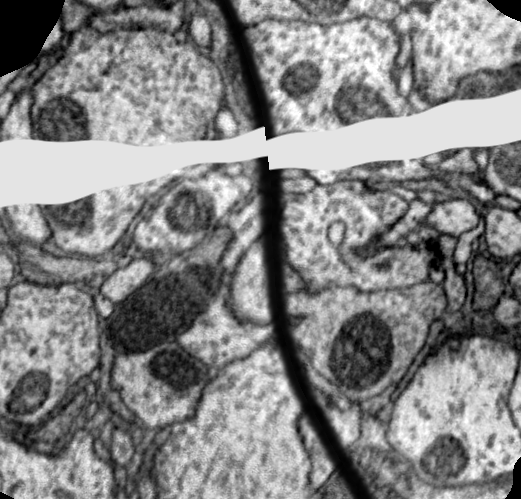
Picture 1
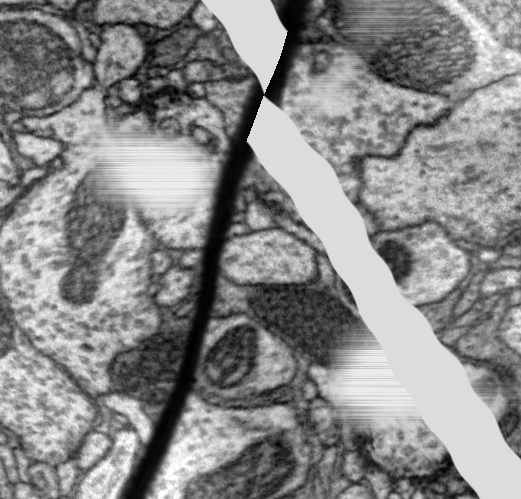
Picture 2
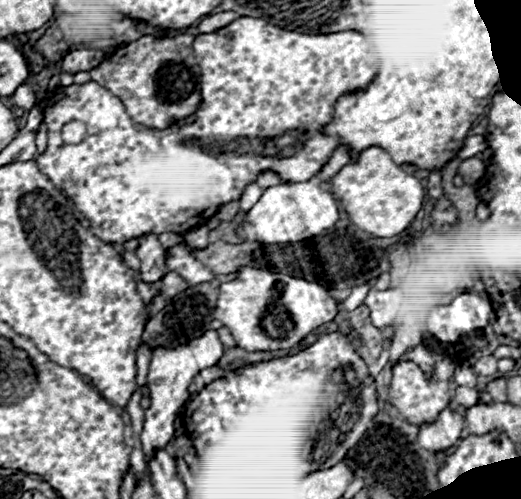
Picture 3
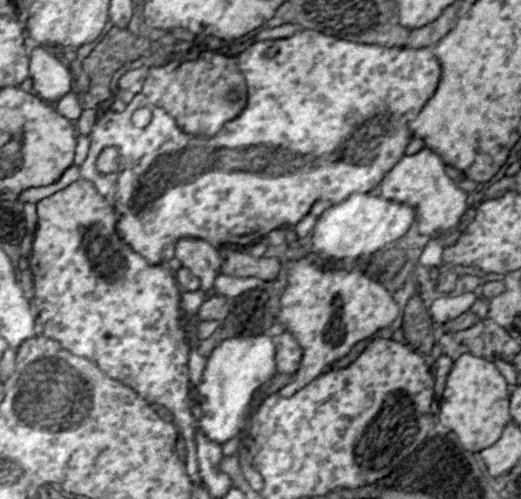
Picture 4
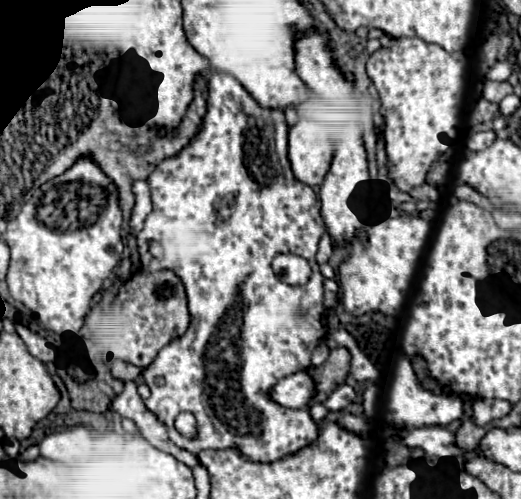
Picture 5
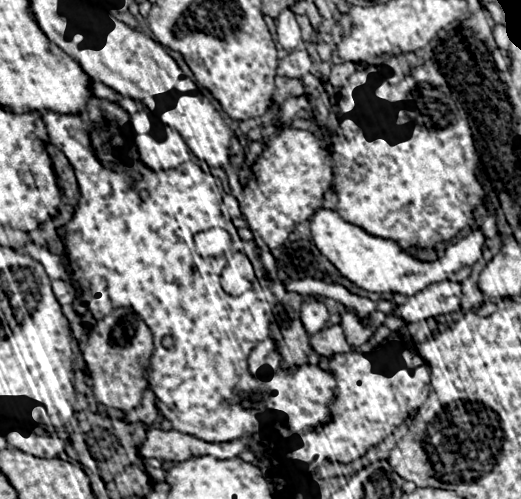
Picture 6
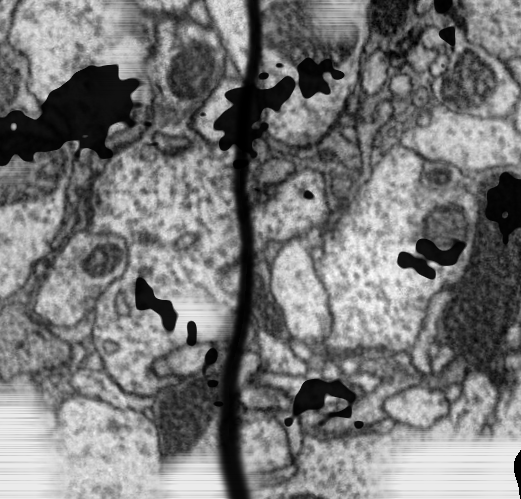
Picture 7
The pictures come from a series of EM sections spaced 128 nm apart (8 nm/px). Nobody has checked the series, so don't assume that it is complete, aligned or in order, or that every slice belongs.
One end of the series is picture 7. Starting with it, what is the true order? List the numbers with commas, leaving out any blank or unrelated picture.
7, 6, 5, 4, 3, 2, 1

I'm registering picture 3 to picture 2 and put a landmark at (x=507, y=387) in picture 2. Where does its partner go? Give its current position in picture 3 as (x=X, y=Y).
(x=499, y=291)

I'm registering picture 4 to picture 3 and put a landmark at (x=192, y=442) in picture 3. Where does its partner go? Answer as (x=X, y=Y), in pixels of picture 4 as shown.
(x=249, y=458)

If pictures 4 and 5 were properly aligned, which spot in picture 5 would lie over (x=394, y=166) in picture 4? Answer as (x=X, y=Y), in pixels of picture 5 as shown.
(x=302, y=165)

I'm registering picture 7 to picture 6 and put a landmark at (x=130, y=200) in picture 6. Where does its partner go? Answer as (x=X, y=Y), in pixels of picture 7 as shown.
(x=178, y=150)

